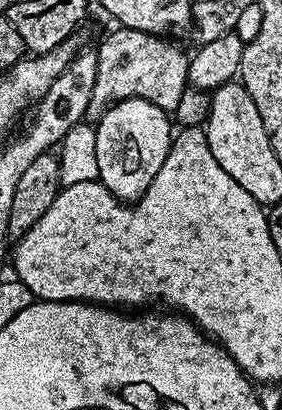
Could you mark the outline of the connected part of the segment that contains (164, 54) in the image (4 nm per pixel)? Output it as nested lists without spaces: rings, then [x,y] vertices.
[[[118,27],[96,47],[97,75],[89,98],[86,119],[97,122],[106,108],[119,100],[140,97],[159,109],[173,112],[188,89],[188,55],[167,44],[162,37],[151,33]]]

